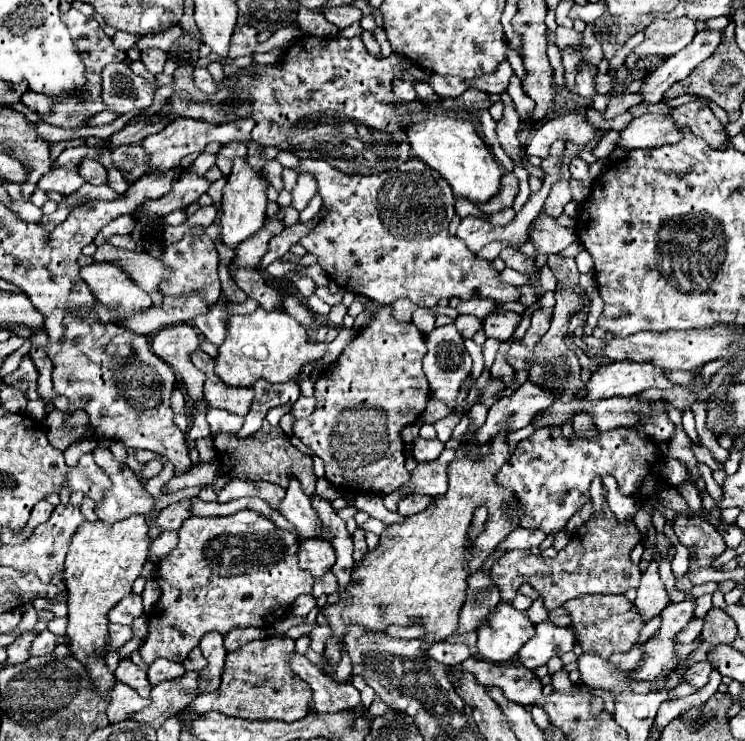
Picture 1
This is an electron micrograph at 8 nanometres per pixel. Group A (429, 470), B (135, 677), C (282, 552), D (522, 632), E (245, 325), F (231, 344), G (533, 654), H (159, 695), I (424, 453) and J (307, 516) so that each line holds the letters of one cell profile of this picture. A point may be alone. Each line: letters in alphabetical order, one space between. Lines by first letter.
A
B
C
D
E F
G
H
I
J

